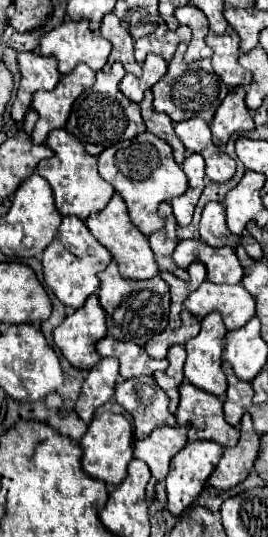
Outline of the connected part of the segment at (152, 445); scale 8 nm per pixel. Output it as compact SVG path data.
M159 427L151 431L147 439L135 441L133 455L141 461L145 461L151 469L151 483L149 483L149 495L153 495L155 483L163 481L169 471L171 457L183 449L187 443L187 427Z

